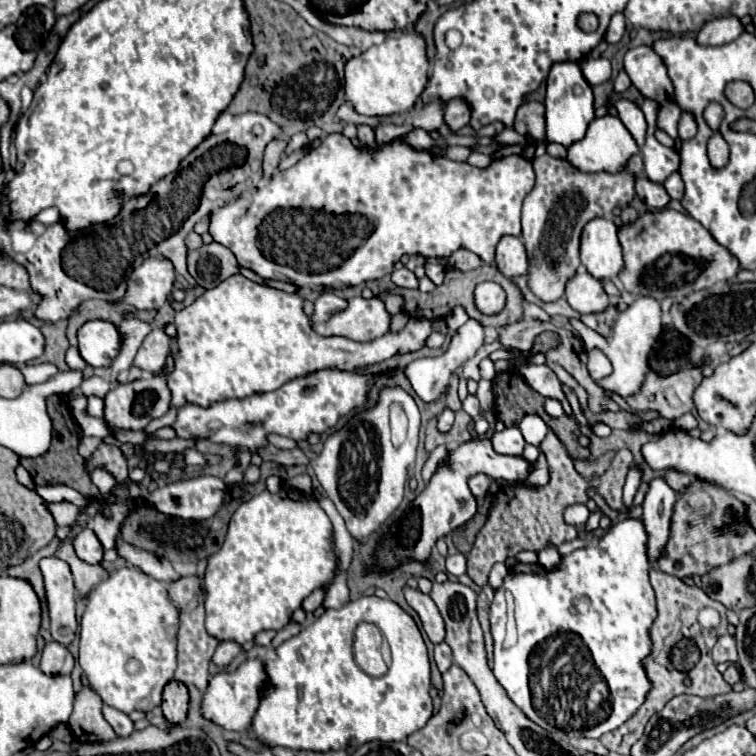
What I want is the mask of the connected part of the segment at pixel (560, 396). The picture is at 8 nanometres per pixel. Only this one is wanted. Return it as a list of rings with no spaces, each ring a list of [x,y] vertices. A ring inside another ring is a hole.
[[[533,364],[533,366],[517,368],[517,372],[525,378],[525,382],[527,382],[533,390],[537,390],[539,394],[543,394],[543,396],[547,396],[547,398],[559,400],[559,402],[563,404],[563,408],[565,408],[565,414],[571,416],[571,406],[569,406],[563,390],[561,390],[561,382],[559,382],[559,378],[555,376],[555,372],[553,372],[549,366],[545,366],[545,364],[535,366],[535,364]]]

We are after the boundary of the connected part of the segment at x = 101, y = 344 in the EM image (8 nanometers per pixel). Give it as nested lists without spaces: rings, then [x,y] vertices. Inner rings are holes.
[[[103,318],[89,320],[79,328],[79,352],[91,366],[109,366],[121,350],[119,328]]]

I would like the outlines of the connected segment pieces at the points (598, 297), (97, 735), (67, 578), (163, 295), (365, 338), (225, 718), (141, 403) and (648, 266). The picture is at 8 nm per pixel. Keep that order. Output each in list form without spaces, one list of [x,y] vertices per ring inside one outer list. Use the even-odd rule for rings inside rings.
[[[583,266],[567,284],[565,298],[573,310],[579,314],[595,314],[603,312],[609,306],[609,296],[605,294],[599,280],[595,280]]]
[[[83,688],[77,698],[75,706],[69,718],[69,728],[79,742],[109,742],[115,740],[117,734],[111,728],[111,724],[101,714],[101,698],[89,690]]]
[[[57,556],[41,560],[41,572],[45,578],[47,606],[51,618],[53,640],[67,646],[77,630],[75,622],[75,586],[69,564]]]
[[[147,258],[131,274],[123,302],[137,310],[157,310],[167,302],[173,282],[175,268],[167,258]]]
[[[361,296],[351,298],[349,306],[343,312],[331,316],[325,324],[325,336],[347,336],[355,342],[369,342],[381,338],[389,332],[391,314],[385,308],[385,302],[379,296],[365,300]]]
[[[245,660],[235,672],[219,672],[217,676],[211,676],[209,686],[203,694],[203,706],[201,712],[207,720],[213,720],[215,724],[227,728],[227,730],[237,730],[237,732],[247,732],[251,728],[251,720],[259,708],[261,694],[267,686],[269,678],[265,672],[265,662],[263,660]]]
[[[151,374],[129,384],[117,384],[113,390],[109,390],[109,394],[105,396],[103,420],[111,430],[143,430],[153,418],[167,414],[169,406],[171,406],[171,392],[167,388],[167,376]]]
[[[673,208],[655,212],[647,210],[637,220],[621,224],[617,236],[625,262],[617,278],[621,280],[623,290],[631,296],[649,296],[663,300],[667,296],[679,298],[681,294],[683,298],[693,290],[703,290],[715,282],[731,280],[739,272],[739,262],[713,240],[701,222]]]

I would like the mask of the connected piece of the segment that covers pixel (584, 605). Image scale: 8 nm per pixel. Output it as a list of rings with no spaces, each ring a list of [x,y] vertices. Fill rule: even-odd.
[[[625,518],[625,520],[621,520],[621,522],[617,522],[617,524],[613,524],[613,526],[611,526],[611,528],[609,528],[609,530],[607,530],[607,534],[605,534],[605,536],[603,536],[603,538],[601,538],[601,540],[597,540],[597,542],[593,542],[593,544],[591,544],[591,546],[587,546],[587,548],[579,548],[579,550],[575,550],[575,552],[571,552],[571,554],[569,554],[569,556],[563,556],[563,560],[561,560],[561,564],[559,564],[559,566],[557,566],[557,568],[553,568],[553,570],[549,570],[549,572],[547,572],[547,574],[515,574],[515,572],[509,572],[509,576],[507,576],[507,578],[505,578],[505,582],[503,582],[503,586],[501,586],[501,588],[499,588],[499,590],[497,590],[497,592],[495,592],[495,593],[494,593],[494,598],[493,598],[493,601],[492,601],[492,603],[491,603],[491,618],[489,618],[489,620],[491,620],[491,634],[492,634],[492,638],[493,638],[493,642],[495,642],[495,656],[493,656],[493,668],[492,668],[492,670],[493,670],[493,672],[495,672],[495,676],[497,676],[497,680],[499,680],[499,684],[503,684],[503,688],[505,688],[505,690],[507,690],[507,694],[509,694],[509,696],[511,696],[511,700],[515,700],[515,704],[517,704],[517,706],[519,706],[519,708],[523,708],[523,712],[527,712],[527,716],[529,716],[529,718],[531,718],[531,720],[535,720],[535,722],[537,722],[537,724],[539,724],[539,726],[541,726],[541,728],[545,728],[545,730],[549,730],[549,732],[553,732],[553,726],[555,726],[555,728],[559,728],[559,730],[563,730],[563,732],[565,732],[565,734],[569,734],[569,732],[571,732],[571,734],[573,734],[573,736],[577,736],[577,738],[579,738],[579,736],[587,736],[587,738],[601,738],[601,734],[605,734],[605,732],[611,732],[611,730],[615,730],[615,728],[619,728],[619,726],[621,726],[621,724],[623,724],[623,722],[625,722],[625,720],[629,720],[629,716],[631,716],[631,714],[633,714],[633,712],[635,712],[635,710],[637,710],[637,708],[639,708],[639,704],[643,704],[643,700],[645,700],[645,694],[647,694],[647,688],[651,688],[651,682],[649,682],[649,680],[647,680],[647,674],[645,674],[645,672],[643,672],[643,666],[641,666],[641,660],[643,660],[643,656],[647,656],[647,652],[651,652],[651,638],[649,638],[649,630],[651,630],[651,624],[653,624],[653,622],[655,622],[655,616],[657,616],[657,610],[655,610],[655,592],[653,592],[653,588],[651,588],[651,584],[649,584],[649,568],[651,568],[651,562],[649,562],[649,558],[647,558],[647,532],[645,532],[645,526],[643,526],[643,522],[641,522],[641,520],[637,520],[637,518]],[[585,646],[587,646],[587,650],[589,650],[589,652],[591,652],[591,660],[593,660],[593,662],[595,662],[595,666],[597,666],[597,668],[599,668],[599,672],[601,672],[601,676],[603,676],[603,678],[599,678],[599,680],[597,680],[597,678],[585,678]],[[599,682],[605,682],[605,688],[607,688],[607,690],[609,690],[609,692],[605,692],[605,694],[589,694],[589,686],[593,686],[593,684],[599,684]]]

